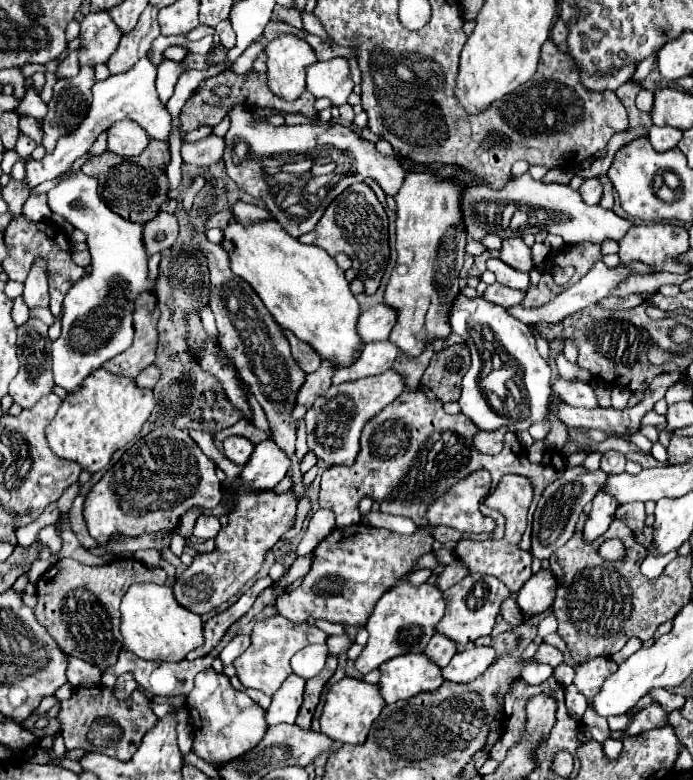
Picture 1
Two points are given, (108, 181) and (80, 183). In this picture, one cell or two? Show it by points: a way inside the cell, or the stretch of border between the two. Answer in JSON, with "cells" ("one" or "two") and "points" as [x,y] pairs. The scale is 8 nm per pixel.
{"cells":"two","points":[[81,169],[87,176],[96,178],[101,200],[115,214],[118,214],[126,221],[143,225]]}

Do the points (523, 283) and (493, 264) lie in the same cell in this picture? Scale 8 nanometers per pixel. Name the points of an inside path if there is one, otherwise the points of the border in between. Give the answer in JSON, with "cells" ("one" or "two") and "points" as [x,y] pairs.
{"cells":"one","points":[[508,274]]}

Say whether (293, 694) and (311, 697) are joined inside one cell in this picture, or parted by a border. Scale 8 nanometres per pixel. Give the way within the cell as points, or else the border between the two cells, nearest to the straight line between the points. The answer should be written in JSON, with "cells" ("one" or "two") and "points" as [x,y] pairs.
{"cells":"two","points":[[295,723],[301,704],[303,703],[303,694],[306,681]]}

